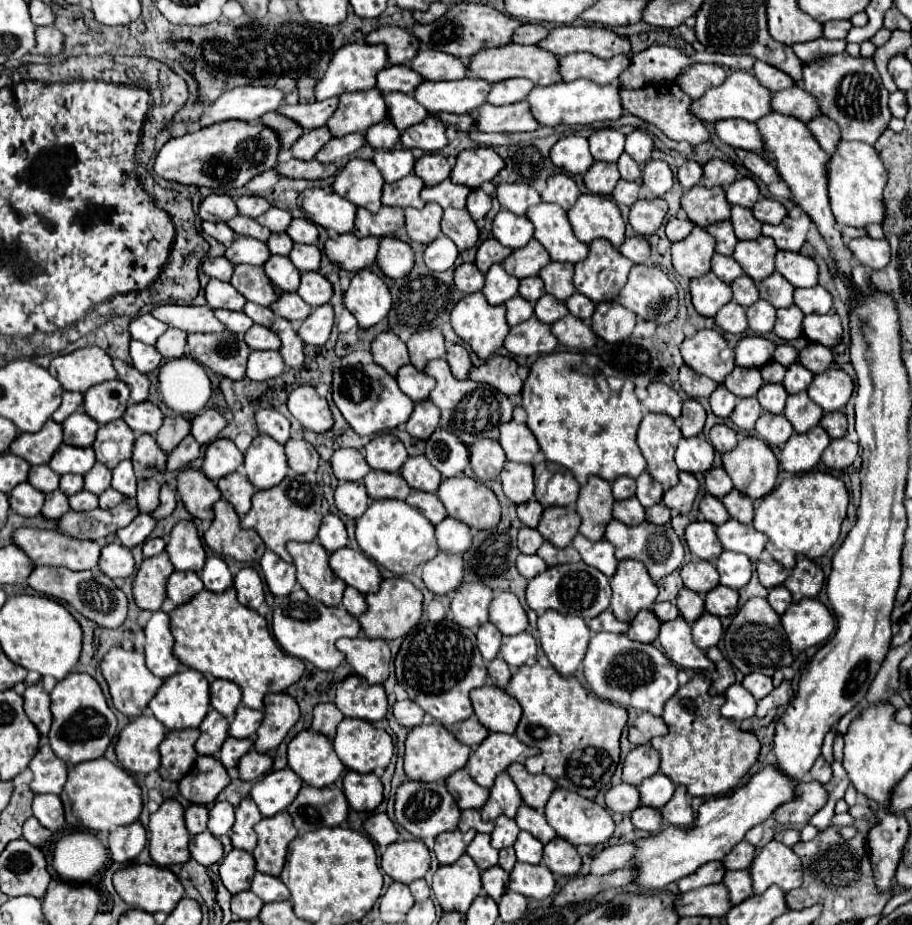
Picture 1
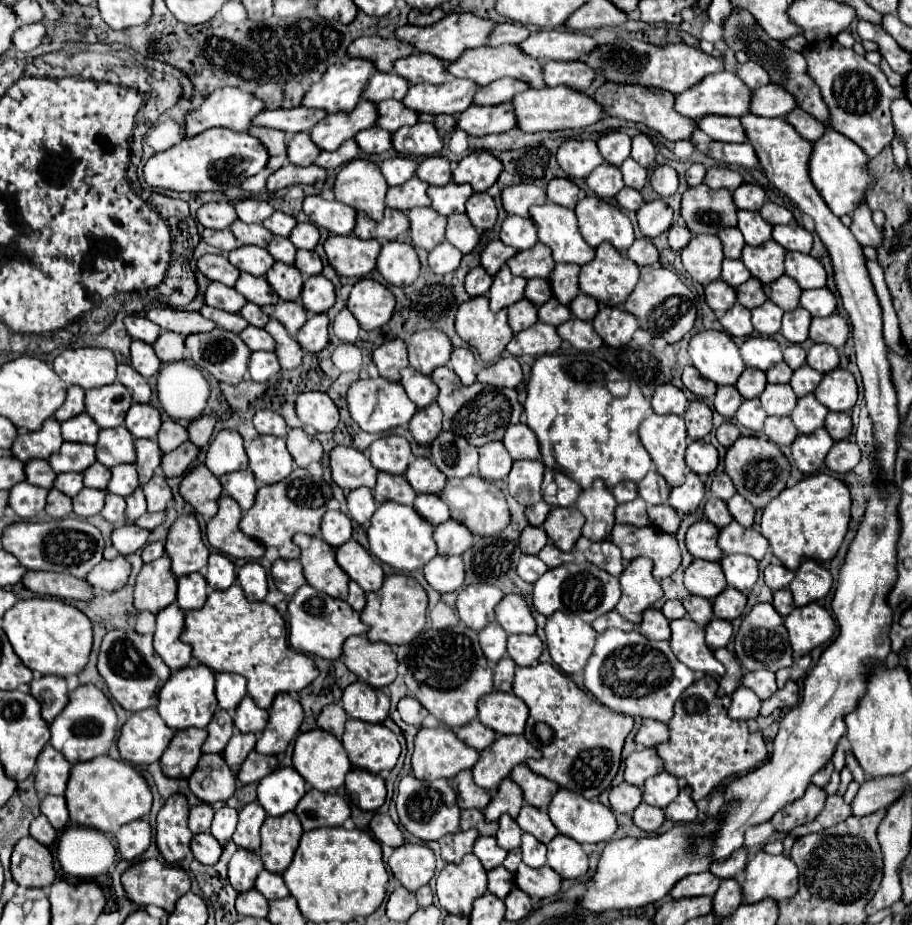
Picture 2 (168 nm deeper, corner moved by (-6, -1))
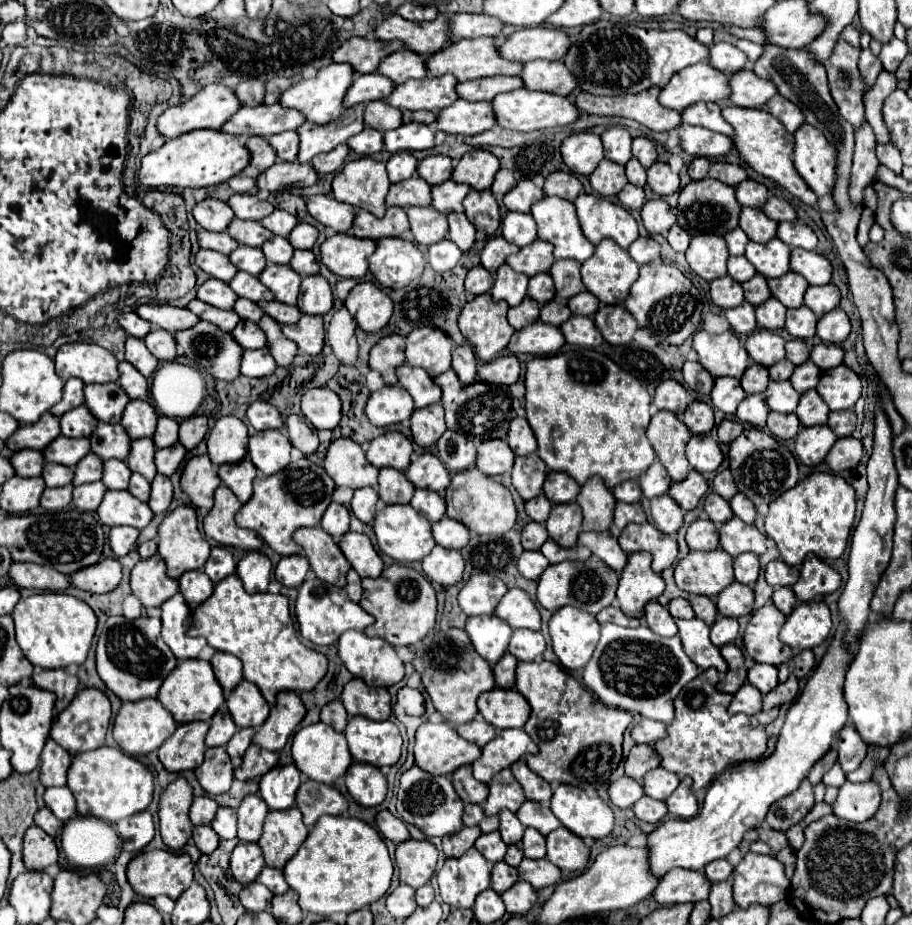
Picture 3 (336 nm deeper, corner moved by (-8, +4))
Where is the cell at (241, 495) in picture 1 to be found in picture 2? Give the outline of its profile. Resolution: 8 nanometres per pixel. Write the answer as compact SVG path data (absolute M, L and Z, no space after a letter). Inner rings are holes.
M234 471L234 473L226 473L220 477L222 487L226 489L226 493L236 499L236 503L240 505L242 511L248 511L254 505L254 497L256 497L256 479L252 471Z

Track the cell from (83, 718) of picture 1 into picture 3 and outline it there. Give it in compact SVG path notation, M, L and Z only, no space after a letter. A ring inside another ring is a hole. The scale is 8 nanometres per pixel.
M84 688L80 690L80 694L76 694L76 698L70 702L68 708L64 708L52 724L50 730L50 738L60 744L64 750L68 750L68 754L80 754L86 750L96 750L100 746L104 746L104 736L110 724L110 700L104 692L96 690L96 688Z

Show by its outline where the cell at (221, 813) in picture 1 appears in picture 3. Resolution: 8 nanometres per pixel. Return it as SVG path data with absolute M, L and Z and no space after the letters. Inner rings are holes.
M218 808L216 818L212 820L210 826L216 830L216 834L222 840L236 838L236 810L232 810L232 808Z

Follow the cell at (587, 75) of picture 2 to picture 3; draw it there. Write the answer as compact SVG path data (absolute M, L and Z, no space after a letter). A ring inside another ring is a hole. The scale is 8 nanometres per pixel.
M560 60L528 62L524 64L520 78L528 90L542 90L560 96L568 96L576 88L576 78L572 78L570 70Z

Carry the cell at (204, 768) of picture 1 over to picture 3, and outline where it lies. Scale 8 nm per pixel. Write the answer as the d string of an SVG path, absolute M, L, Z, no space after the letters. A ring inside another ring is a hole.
M208 748L204 762L194 770L200 786L208 794L224 794L234 780L234 768L224 748Z

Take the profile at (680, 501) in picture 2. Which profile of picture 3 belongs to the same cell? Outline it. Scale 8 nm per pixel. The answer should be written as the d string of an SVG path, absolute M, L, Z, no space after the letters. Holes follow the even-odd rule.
M692 470L686 480L674 482L670 486L668 494L678 502L678 506L684 512L688 512L688 510L694 510L696 508L696 504L706 494L706 490L708 490L708 484L706 484L704 476L700 472L696 472L696 470Z

